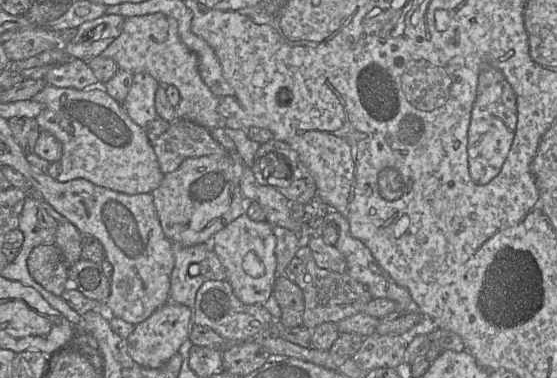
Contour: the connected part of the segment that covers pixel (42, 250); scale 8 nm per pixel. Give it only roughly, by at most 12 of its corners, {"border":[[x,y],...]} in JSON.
{"border":[[55,244],[30,252],[27,267],[44,289],[61,297],[69,268]]}

